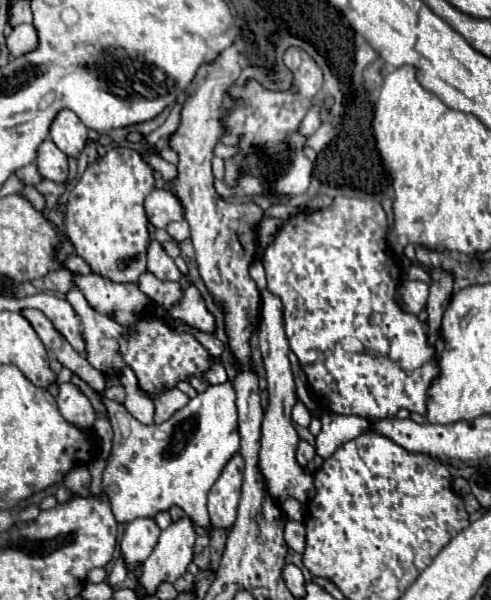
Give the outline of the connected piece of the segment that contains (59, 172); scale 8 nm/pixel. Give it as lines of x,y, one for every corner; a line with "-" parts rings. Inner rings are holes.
44,140
38,146
36,166
40,176
52,182
64,182
68,178
68,158
52,140

